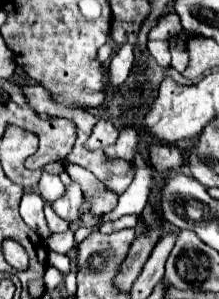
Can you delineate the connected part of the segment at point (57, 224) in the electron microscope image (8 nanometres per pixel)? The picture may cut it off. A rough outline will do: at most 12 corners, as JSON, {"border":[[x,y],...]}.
{"border":[[44,205],[44,215],[52,233],[64,231],[68,223],[64,223],[52,207]]}

